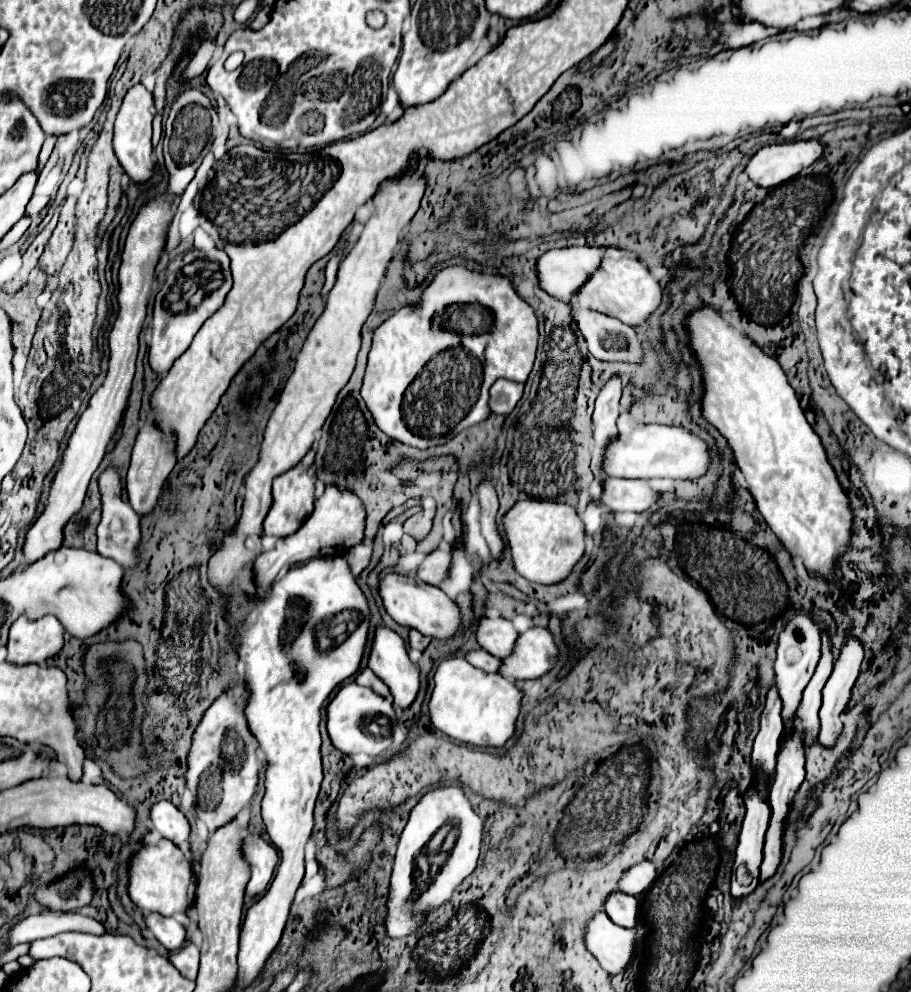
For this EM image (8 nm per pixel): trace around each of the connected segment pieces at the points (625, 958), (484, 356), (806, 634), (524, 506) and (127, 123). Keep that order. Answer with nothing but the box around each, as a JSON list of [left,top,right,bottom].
[[582,912,636,974],[362,266,538,448],[774,614,820,734],[502,500,584,584],[114,84,156,184]]

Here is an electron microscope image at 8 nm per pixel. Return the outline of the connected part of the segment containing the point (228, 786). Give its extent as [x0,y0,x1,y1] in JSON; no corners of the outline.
[184,684,264,832]

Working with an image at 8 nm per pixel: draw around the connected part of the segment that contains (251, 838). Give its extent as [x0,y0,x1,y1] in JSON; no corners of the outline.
[242,834,280,898]

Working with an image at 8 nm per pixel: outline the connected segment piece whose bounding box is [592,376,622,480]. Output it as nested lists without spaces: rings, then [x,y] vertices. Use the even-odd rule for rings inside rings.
[[[612,376],[596,398],[596,408],[594,408],[594,416],[592,416],[596,422],[596,432],[594,432],[596,448],[594,448],[594,458],[592,458],[592,470],[596,474],[596,480],[606,478],[600,458],[602,458],[606,440],[616,436],[616,432],[618,432],[616,420],[620,414],[620,396],[622,396],[622,378]]]

